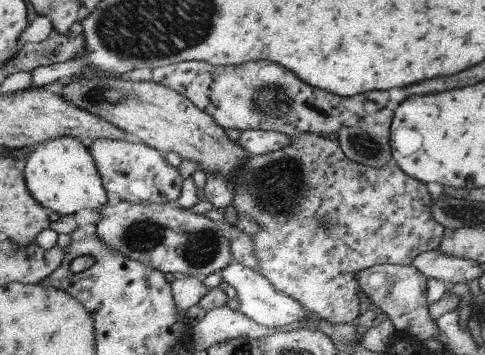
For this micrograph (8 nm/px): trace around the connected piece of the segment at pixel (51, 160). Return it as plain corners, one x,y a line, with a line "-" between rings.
53,138
31,148
25,156
23,176
31,196
43,208
51,208
61,216
73,216
79,208
99,210
107,204
103,182
95,168
95,162
89,150
77,138

